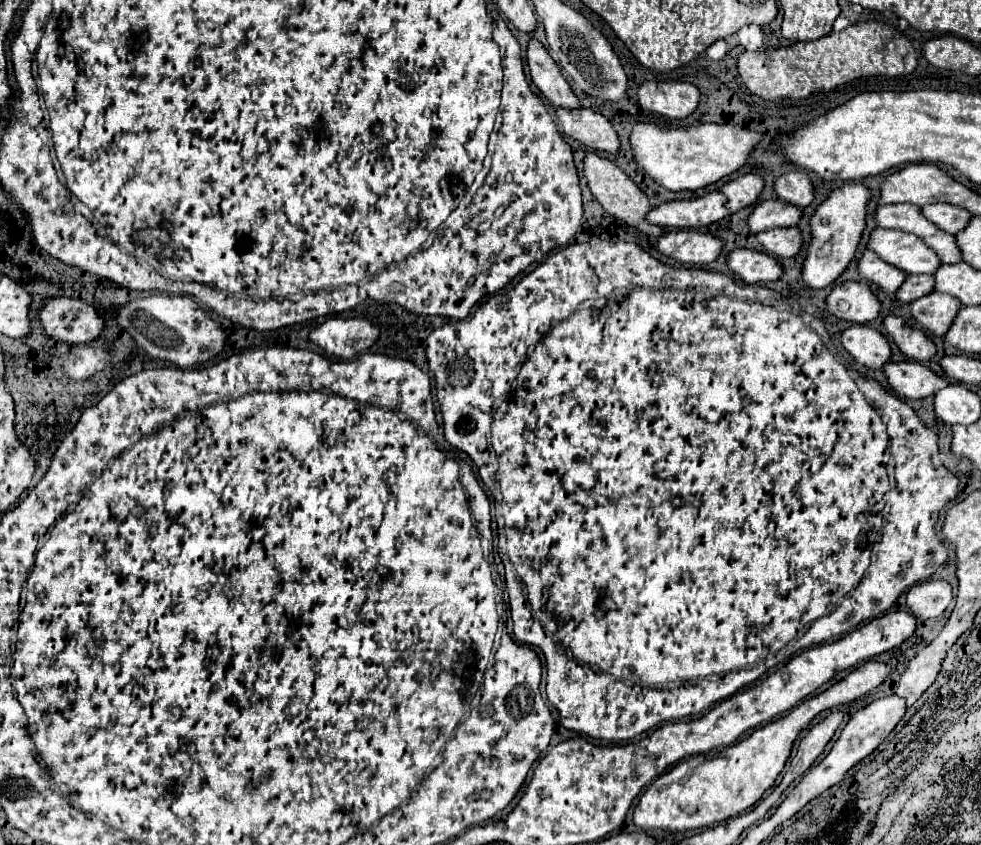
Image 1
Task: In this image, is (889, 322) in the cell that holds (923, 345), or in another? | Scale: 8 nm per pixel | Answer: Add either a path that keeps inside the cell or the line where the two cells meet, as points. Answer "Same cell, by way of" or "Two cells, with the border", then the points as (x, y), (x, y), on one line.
Same cell, by way of (914, 344)

